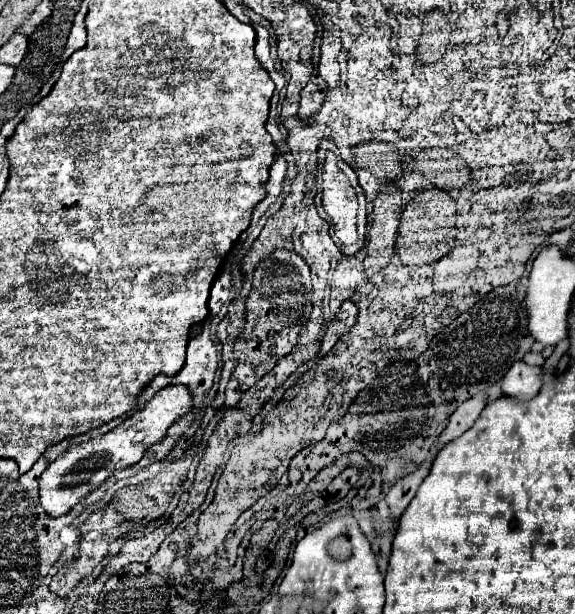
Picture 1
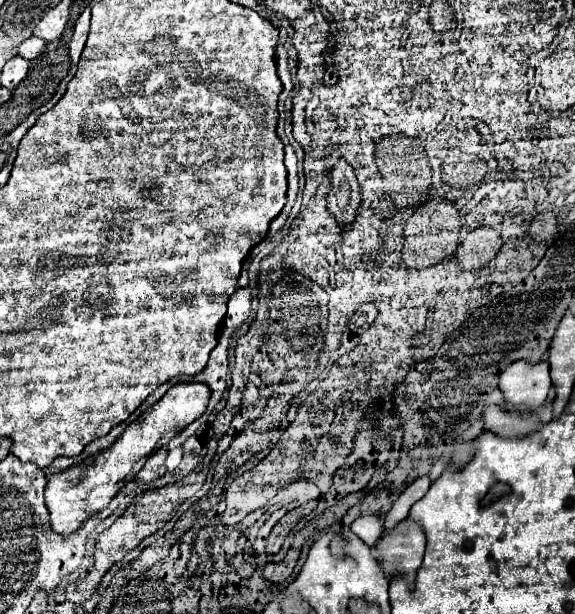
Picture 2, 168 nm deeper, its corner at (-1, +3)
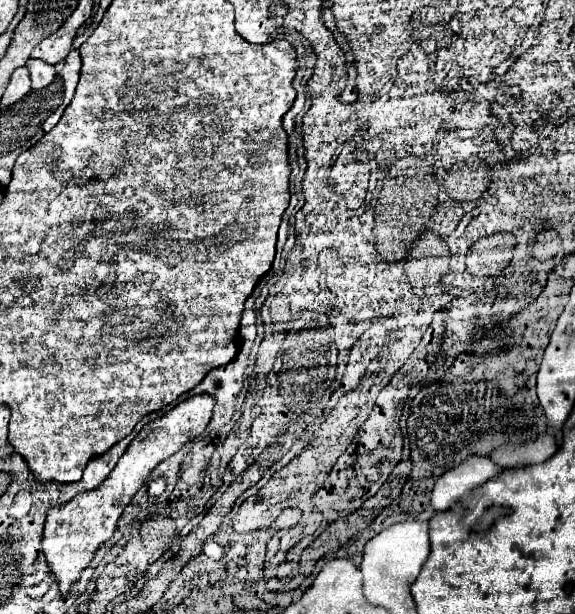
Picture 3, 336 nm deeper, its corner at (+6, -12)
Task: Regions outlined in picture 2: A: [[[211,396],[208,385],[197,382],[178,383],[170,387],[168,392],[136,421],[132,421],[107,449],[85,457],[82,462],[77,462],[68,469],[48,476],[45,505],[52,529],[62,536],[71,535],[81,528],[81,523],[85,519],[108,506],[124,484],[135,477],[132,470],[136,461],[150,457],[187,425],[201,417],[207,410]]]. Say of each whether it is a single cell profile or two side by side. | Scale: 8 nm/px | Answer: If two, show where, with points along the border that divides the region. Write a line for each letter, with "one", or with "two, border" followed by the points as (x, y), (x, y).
A: one

